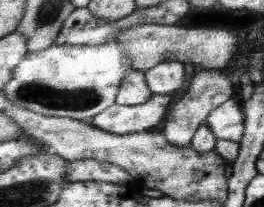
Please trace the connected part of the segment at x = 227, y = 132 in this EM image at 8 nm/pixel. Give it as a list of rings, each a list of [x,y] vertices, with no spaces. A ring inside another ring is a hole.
[[[232,98],[212,111],[206,123],[211,126],[219,140],[230,139],[241,142],[245,135],[247,116],[244,108]]]

